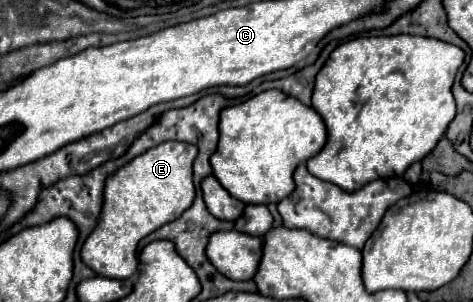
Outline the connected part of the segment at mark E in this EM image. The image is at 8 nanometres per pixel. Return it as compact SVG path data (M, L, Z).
M166 141L132 159L106 179L104 209L98 227L82 247L82 261L102 277L128 279L138 271L138 243L166 223L176 221L196 197L194 165L196 145Z

